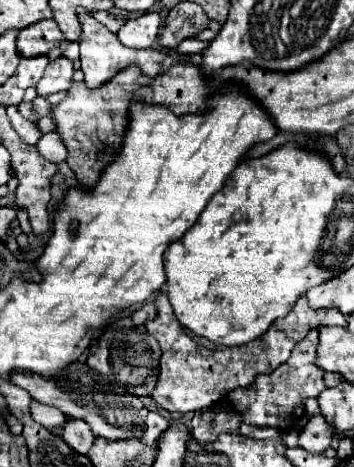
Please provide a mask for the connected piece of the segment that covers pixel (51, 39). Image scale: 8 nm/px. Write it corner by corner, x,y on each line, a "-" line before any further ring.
55,20
35,22
35,24
19,30
19,36
17,36
19,56
23,56
23,58
45,56
51,48
59,46
61,40
63,40
63,34
57,28

